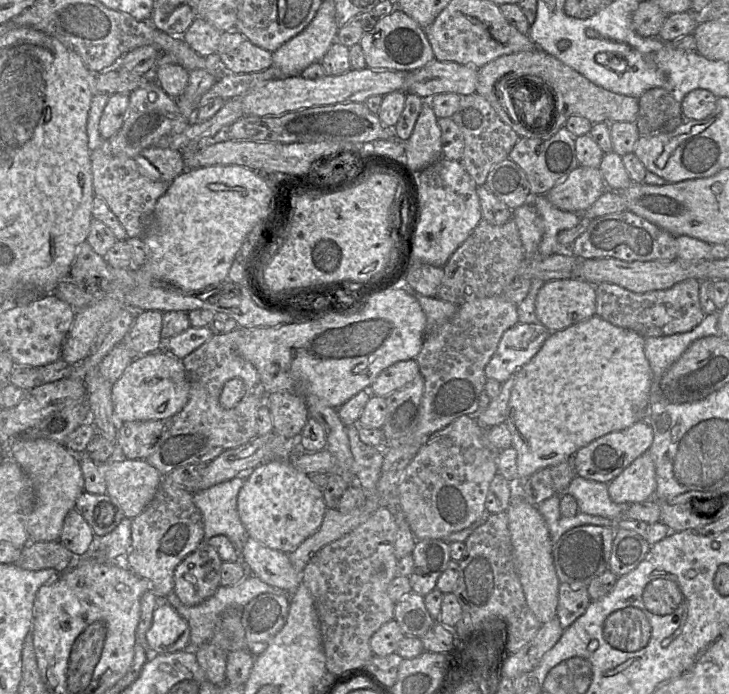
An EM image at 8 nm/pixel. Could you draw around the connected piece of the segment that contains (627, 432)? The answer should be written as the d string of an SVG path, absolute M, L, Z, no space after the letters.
M640 420L623 431L606 434L574 454L576 473L584 479L609 484L633 461L644 454L651 447L653 440L653 428L646 420Z

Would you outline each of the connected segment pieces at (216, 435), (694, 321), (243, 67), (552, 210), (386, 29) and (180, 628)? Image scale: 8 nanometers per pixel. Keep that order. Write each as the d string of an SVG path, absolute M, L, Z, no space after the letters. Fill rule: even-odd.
M237 328L226 334L214 335L212 339L181 360L189 383L188 402L179 413L164 421L165 427L155 450L146 459L150 465L160 472L163 478L175 469L186 465L208 464L224 451L242 446L258 436L257 411L265 402L266 392L256 368L239 355L239 339L243 337L245 331L247 329ZM232 379L243 381L245 393L235 407L224 409L219 403L219 397L225 383Z
M688 279L669 289L635 293L613 283L601 283L595 286L596 315L644 338L689 332L706 316L700 305L700 284L701 281L697 279Z
M236 29L222 32L215 54L231 74L256 73L273 65L273 52L252 44Z
M546 195L530 198L542 222L542 239L538 247L538 254L549 256L552 254L567 254L558 244L559 232L571 229L581 220L581 214L561 210L554 206Z
M399 8L379 18L374 29L358 44L363 49L367 67L374 70L412 71L435 59L425 31Z
M163 601L153 612L146 643L152 655L191 650L189 625L170 604Z

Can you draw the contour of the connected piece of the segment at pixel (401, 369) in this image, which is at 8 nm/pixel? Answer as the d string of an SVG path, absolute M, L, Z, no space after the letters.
M415 359L400 361L383 370L368 391L374 396L386 397L410 384L418 375L421 373Z

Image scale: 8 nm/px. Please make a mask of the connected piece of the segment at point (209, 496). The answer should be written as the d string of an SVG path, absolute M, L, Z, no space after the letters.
M245 475L236 476L193 492L193 502L203 518L204 542L213 536L224 535L233 543L240 560L248 536L238 515L237 496L245 478Z

